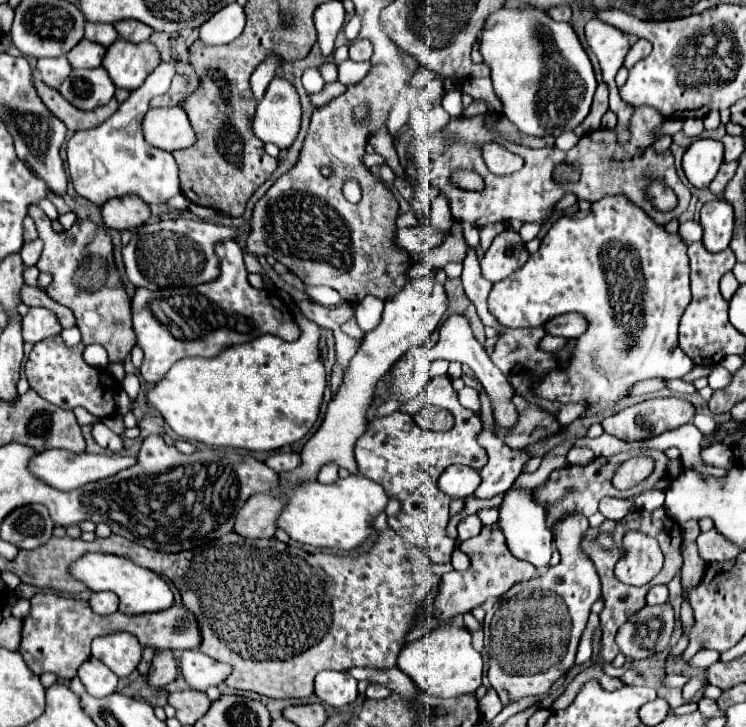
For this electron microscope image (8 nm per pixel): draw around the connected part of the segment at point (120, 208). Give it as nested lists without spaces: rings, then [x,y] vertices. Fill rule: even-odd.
[[[128,194],[122,198],[112,198],[102,206],[102,218],[106,228],[128,230],[134,226],[142,226],[150,218],[150,206],[140,200],[136,194]]]

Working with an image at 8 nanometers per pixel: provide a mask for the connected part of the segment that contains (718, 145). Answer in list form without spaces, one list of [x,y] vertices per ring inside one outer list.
[[[698,138],[684,154],[682,168],[688,182],[696,188],[708,188],[716,178],[720,164],[724,160],[722,142],[712,138]]]

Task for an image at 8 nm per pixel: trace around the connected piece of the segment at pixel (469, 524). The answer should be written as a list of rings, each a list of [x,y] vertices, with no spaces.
[[[476,514],[464,518],[464,520],[458,524],[458,536],[460,536],[460,540],[474,538],[474,536],[480,534],[480,530],[482,530],[482,522],[480,522],[480,518],[478,518]]]

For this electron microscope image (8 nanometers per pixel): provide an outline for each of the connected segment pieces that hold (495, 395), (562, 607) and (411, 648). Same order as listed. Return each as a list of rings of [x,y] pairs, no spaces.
[[[452,314],[440,328],[440,340],[438,344],[430,350],[430,358],[432,360],[438,360],[438,358],[444,358],[444,360],[450,360],[450,362],[460,362],[460,364],[468,364],[474,372],[474,376],[480,380],[480,384],[484,386],[484,392],[492,404],[492,416],[494,416],[494,424],[504,428],[504,430],[510,430],[516,420],[518,420],[518,412],[516,412],[516,406],[512,404],[512,398],[514,398],[514,388],[512,384],[508,384],[508,378],[492,364],[490,356],[486,354],[486,350],[476,342],[472,330],[470,330],[470,324],[468,320],[462,316],[462,314]]]
[[[570,514],[568,518],[556,522],[552,526],[552,534],[554,534],[556,548],[560,550],[560,556],[562,556],[560,564],[548,568],[544,574],[540,574],[528,582],[514,584],[494,604],[494,608],[486,612],[484,648],[488,650],[488,656],[490,656],[488,678],[490,678],[492,688],[496,688],[502,704],[514,702],[524,696],[548,692],[550,686],[574,664],[578,642],[586,628],[592,602],[596,602],[600,598],[600,578],[598,578],[590,558],[580,550],[580,540],[586,530],[588,530],[588,520],[584,516],[580,518],[578,514]]]
[[[438,626],[424,638],[410,642],[398,656],[398,668],[408,674],[416,686],[438,698],[456,698],[476,692],[482,684],[482,656],[472,648],[472,636],[466,628]]]

